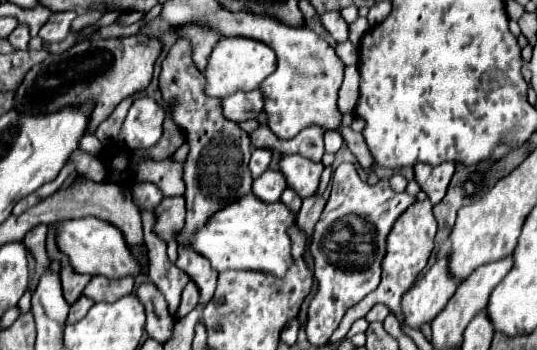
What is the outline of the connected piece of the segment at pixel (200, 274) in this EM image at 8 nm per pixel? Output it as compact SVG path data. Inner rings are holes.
M179 249L179 259L175 265L189 275L189 279L199 289L199 305L207 305L215 291L215 277L217 273L207 265L205 257L199 257L199 253L191 253L187 249Z

